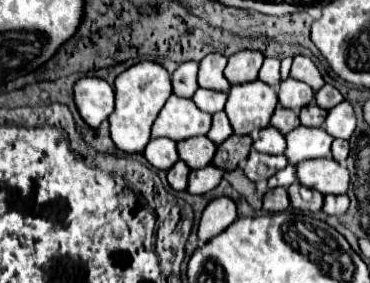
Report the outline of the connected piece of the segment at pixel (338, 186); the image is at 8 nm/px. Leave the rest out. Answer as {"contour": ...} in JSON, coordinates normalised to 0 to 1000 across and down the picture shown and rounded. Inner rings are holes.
{"contour":[[[897,558],[822,565],[800,594],[811,650],[849,664],[870,686],[935,686],[941,671],[946,650],[941,601]]]}

